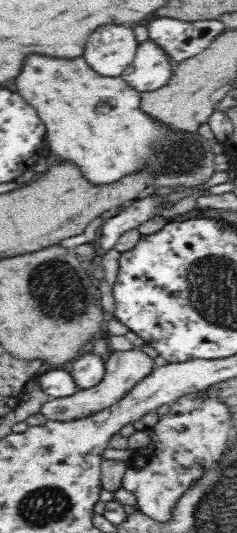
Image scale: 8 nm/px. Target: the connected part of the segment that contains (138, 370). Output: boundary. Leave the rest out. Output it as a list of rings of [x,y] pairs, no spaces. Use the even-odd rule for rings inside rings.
[[[135,347],[133,350],[108,352],[108,357],[104,358],[105,372],[103,380],[89,390],[78,390],[73,396],[67,398],[55,398],[39,410],[41,416],[45,416],[47,420],[54,421],[71,421],[79,418],[87,417],[89,413],[98,413],[104,409],[110,408],[113,404],[118,404],[125,395],[129,394],[141,380],[145,380],[151,372],[156,368],[155,360],[149,357],[141,347]]]

